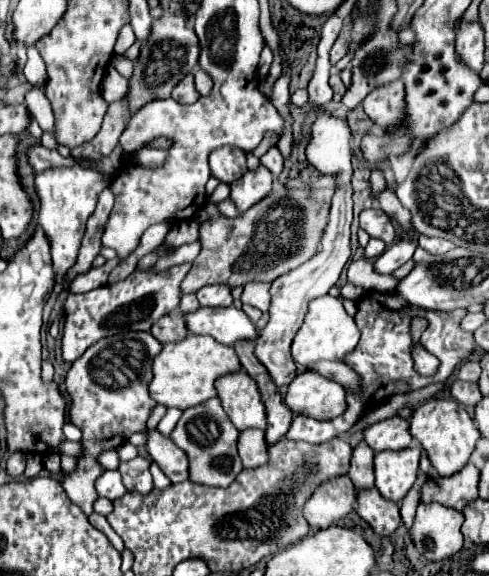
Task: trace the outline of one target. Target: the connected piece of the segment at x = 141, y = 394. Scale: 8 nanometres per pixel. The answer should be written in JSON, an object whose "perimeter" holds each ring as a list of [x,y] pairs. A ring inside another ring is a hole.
{"perimeter":[[[126,331],[114,337],[104,337],[94,343],[86,353],[72,363],[66,375],[66,389],[72,397],[70,421],[82,431],[84,457],[78,459],[78,469],[62,477],[62,487],[74,505],[78,505],[86,515],[92,513],[92,503],[98,499],[94,481],[102,475],[104,467],[96,463],[96,455],[104,449],[116,449],[126,443],[132,433],[146,429],[146,419],[156,405],[148,395],[148,385],[152,381],[150,361],[162,343],[150,337],[148,331]]]}

